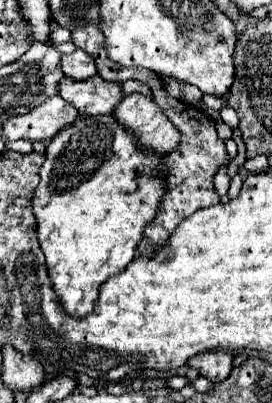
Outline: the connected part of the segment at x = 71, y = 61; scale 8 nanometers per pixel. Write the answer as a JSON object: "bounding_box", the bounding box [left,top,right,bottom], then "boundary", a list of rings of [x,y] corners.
{"bounding_box":[60,49,96,79],"boundary":[[[76,49],[70,55],[62,55],[60,61],[60,69],[66,77],[70,79],[90,79],[92,75],[96,75],[96,63],[92,61],[92,57],[88,53],[84,53],[82,49]]]}

